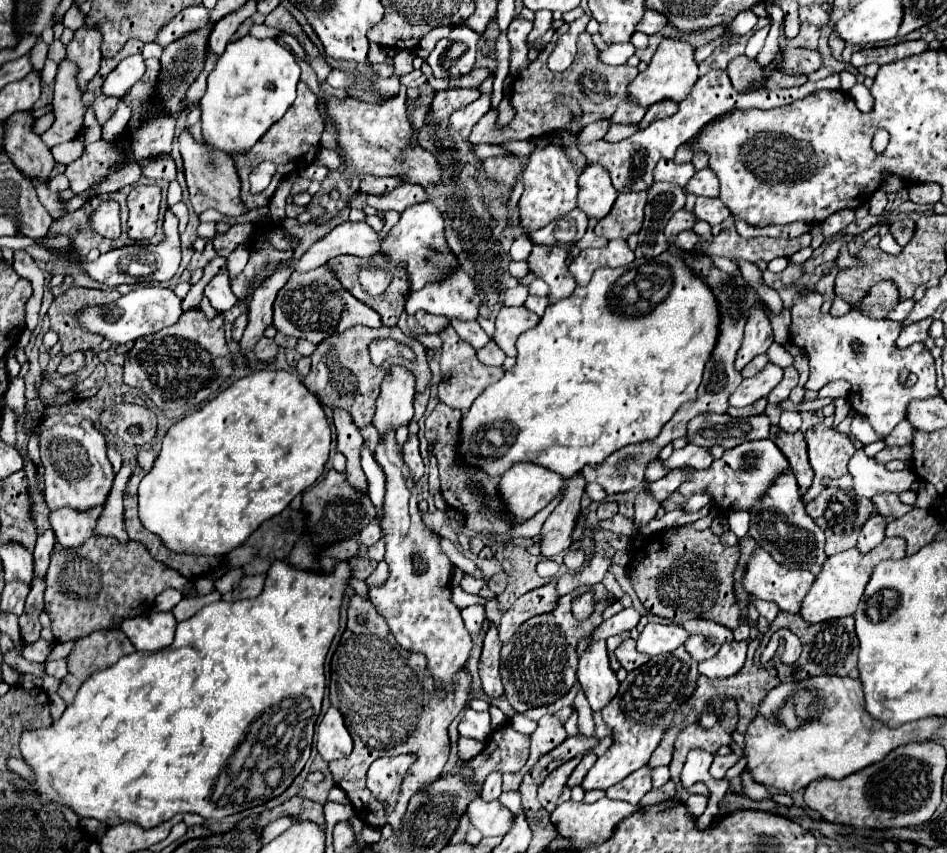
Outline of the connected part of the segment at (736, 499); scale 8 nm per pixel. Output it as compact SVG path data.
M770 439L766 441L752 441L752 443L742 443L734 449L728 449L722 459L713 461L711 467L705 470L697 470L692 467L688 469L688 481L685 481L678 489L686 499L689 499L697 490L706 487L712 495L712 501L722 507L722 509L742 509L748 511L750 507L760 503L762 493L770 487L770 483L784 473L788 467L788 459L772 445Z

